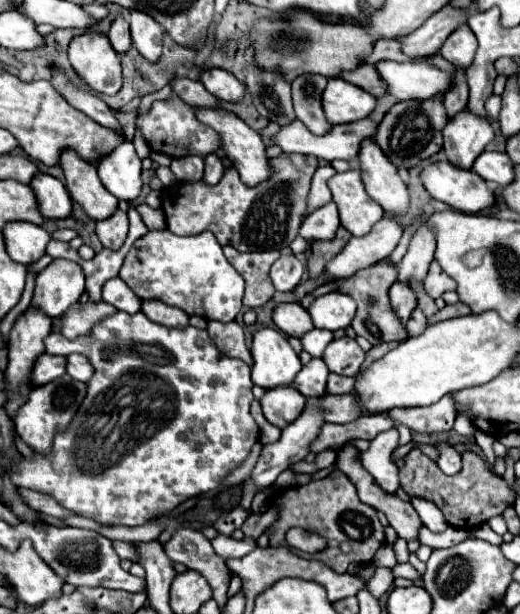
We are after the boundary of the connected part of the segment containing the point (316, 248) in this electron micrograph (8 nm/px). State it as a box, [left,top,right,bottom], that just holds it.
[307,227,351,277]

